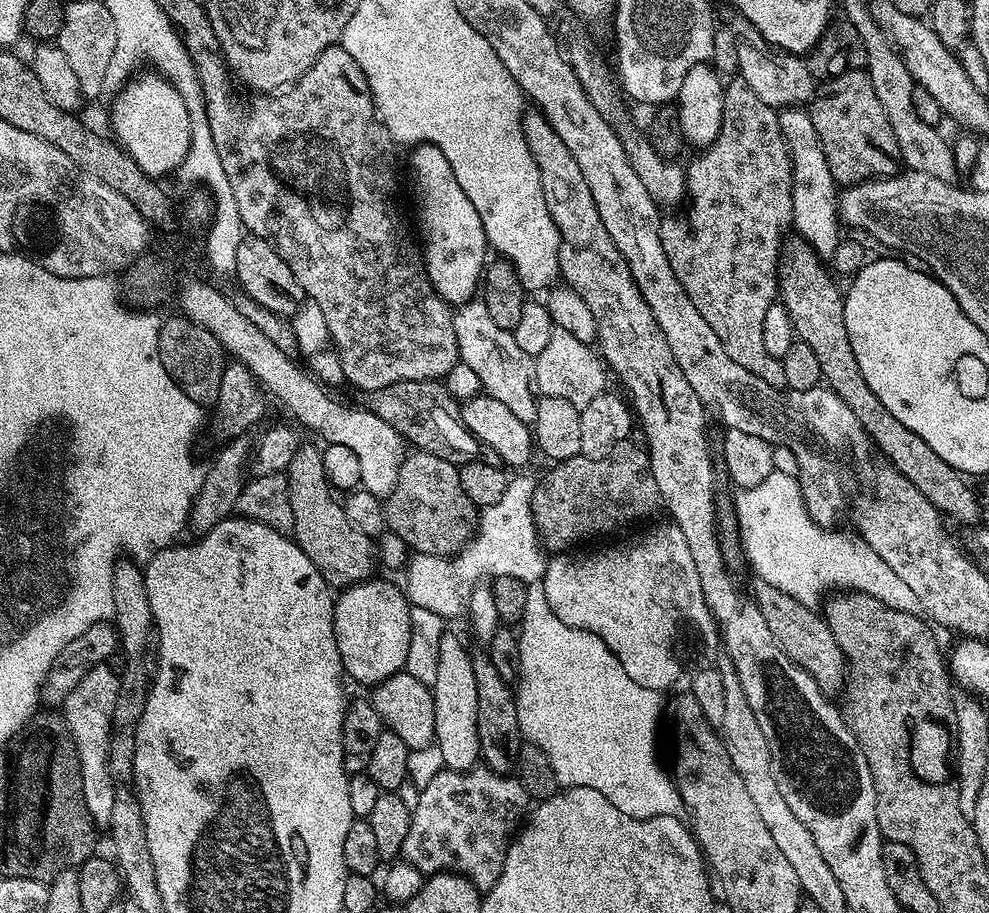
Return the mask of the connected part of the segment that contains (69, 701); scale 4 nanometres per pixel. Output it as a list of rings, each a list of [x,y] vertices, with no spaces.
[[[107,663],[99,664],[94,666],[94,670],[90,670],[90,674],[86,674],[86,678],[82,678],[82,682],[78,682],[78,686],[74,686],[74,690],[70,690],[62,705],[62,715],[70,730],[70,738],[74,742],[80,763],[82,798],[86,802],[88,816],[96,826],[108,825],[118,795],[117,785],[108,769],[108,751],[112,737],[114,702],[118,702],[119,685],[119,675],[110,671]]]

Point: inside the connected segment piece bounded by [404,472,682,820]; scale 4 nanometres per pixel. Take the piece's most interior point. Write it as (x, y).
(575, 701)

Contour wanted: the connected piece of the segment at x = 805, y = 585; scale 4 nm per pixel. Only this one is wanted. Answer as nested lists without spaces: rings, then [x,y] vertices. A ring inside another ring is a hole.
[[[774,470],[762,478],[758,486],[738,492],[740,508],[736,524],[740,528],[744,557],[757,572],[755,575],[790,594],[800,604],[816,606],[829,590],[843,590],[870,594],[878,598],[878,602],[886,602],[886,606],[919,613],[921,607],[914,590],[910,590],[910,586],[906,586],[906,582],[902,582],[902,578],[898,578],[898,574],[894,574],[894,570],[890,570],[863,540],[843,536],[837,530],[814,523],[804,505],[799,479],[791,471],[780,471]]]

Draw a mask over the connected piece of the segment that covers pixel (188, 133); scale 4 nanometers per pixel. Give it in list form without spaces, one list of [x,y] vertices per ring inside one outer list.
[[[155,70],[141,71],[133,75],[124,87],[115,93],[116,101],[112,104],[112,132],[120,148],[128,153],[128,157],[140,167],[145,176],[164,178],[167,172],[175,173],[188,153],[188,146],[192,141],[192,119],[186,110],[184,100],[178,94],[176,87],[169,80],[165,80]]]

